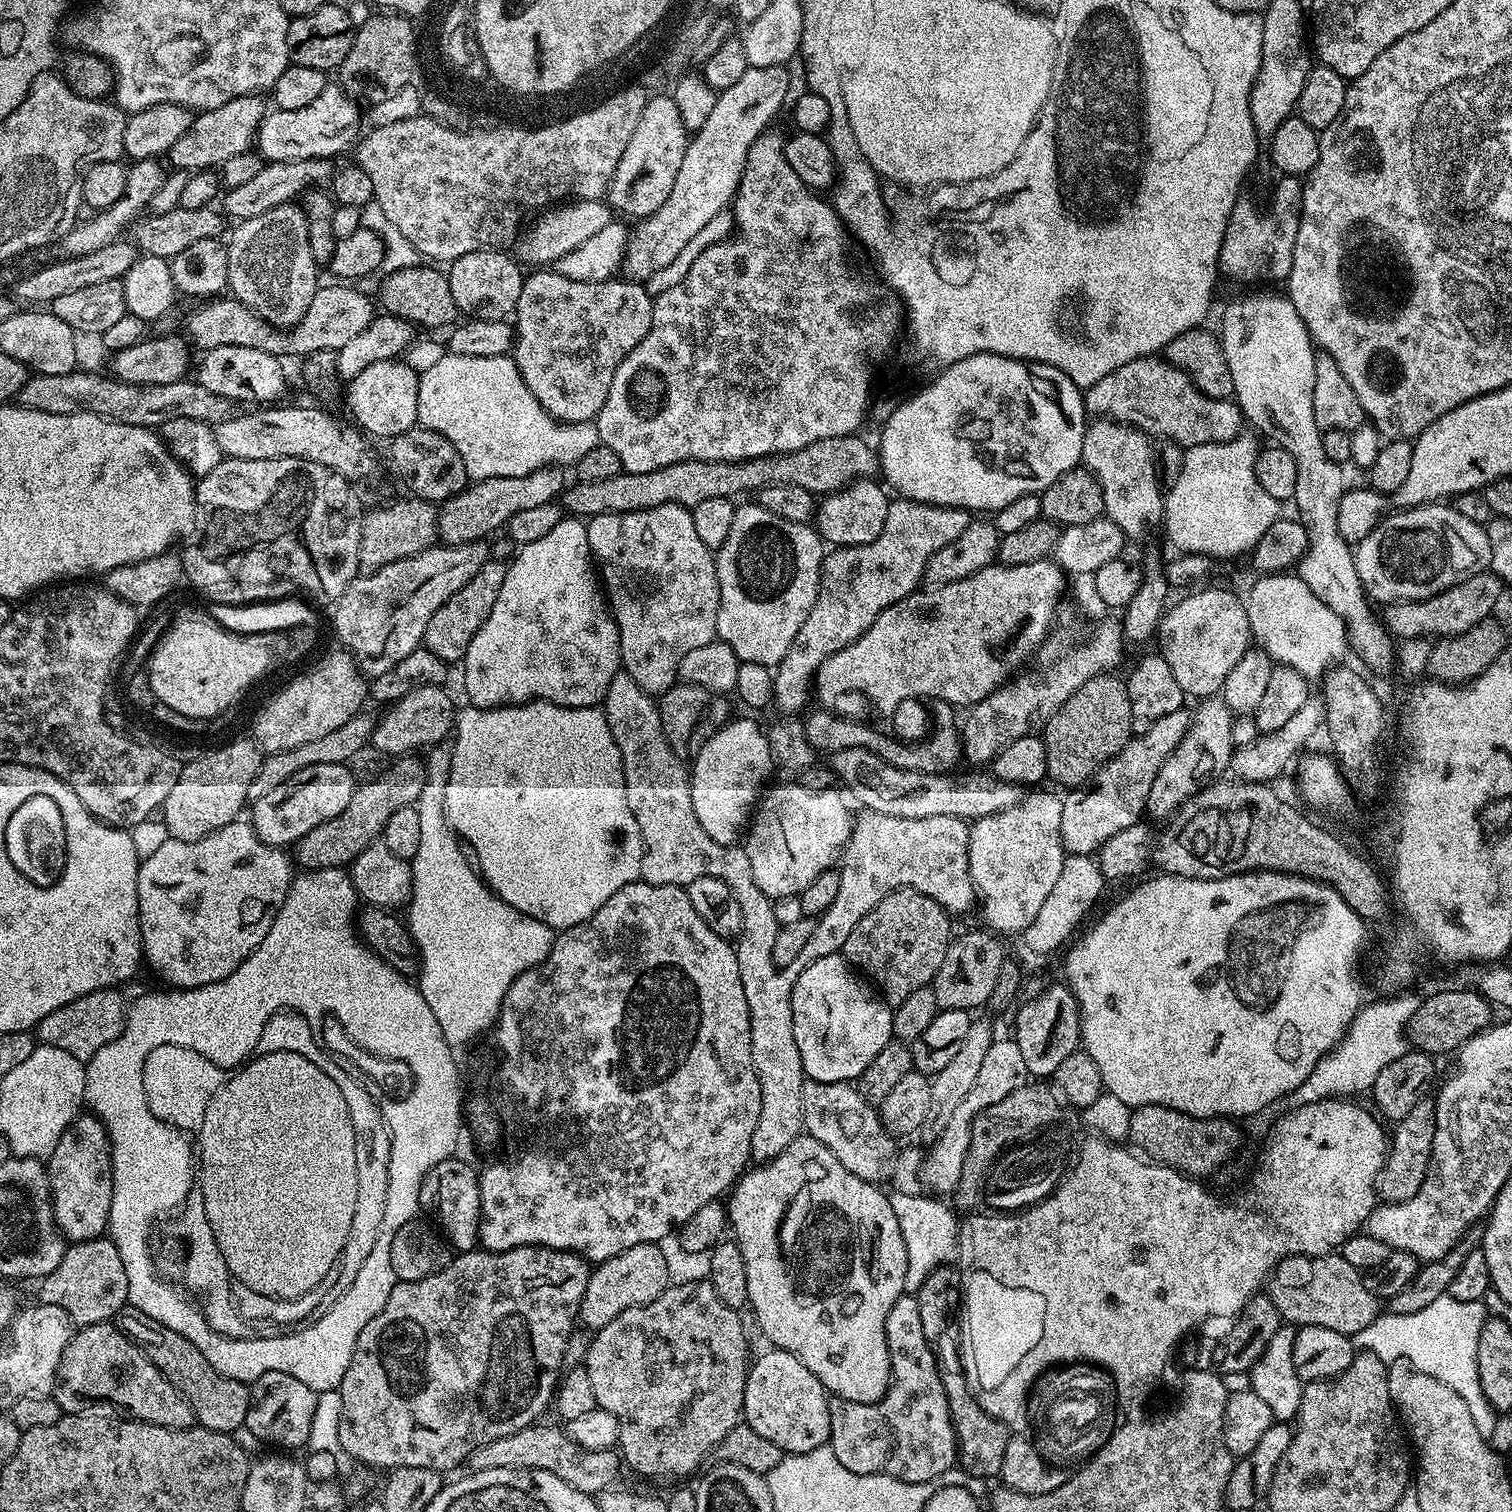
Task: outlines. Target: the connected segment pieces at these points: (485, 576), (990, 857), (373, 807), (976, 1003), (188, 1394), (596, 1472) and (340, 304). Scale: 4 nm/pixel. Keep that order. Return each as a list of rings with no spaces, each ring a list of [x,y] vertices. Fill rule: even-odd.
[[[496,558],[488,559],[482,566],[482,570],[478,574],[474,574],[470,583],[462,586],[462,590],[458,590],[458,594],[454,594],[445,604],[438,606],[438,610],[434,610],[434,618],[430,618],[424,631],[423,647],[438,654],[438,658],[442,658],[446,662],[463,661],[474,634],[478,634],[482,622],[486,622],[486,618],[490,618],[490,614],[494,610],[494,602],[498,602],[498,593],[502,591],[502,582],[507,573],[508,569],[503,563],[500,565]]]
[[[1036,792],[1025,795],[1024,801],[1018,806],[1014,806],[1010,810],[1006,810],[1002,814],[990,814],[986,818],[975,821],[971,825],[970,833],[968,835],[968,861],[970,862],[970,878],[974,882],[978,893],[978,912],[984,915],[984,920],[989,929],[993,933],[1001,934],[1000,932],[1016,932],[1016,934],[1023,934],[1026,926],[1030,926],[1030,922],[1034,922],[1034,918],[1038,915],[1038,909],[1046,903],[1046,897],[1050,894],[1051,888],[1055,885],[1058,878],[1058,873],[1062,870],[1062,862],[1066,855],[1064,850],[1064,843],[1062,842],[1062,806],[1063,799],[1058,795],[1055,796],[1052,792]]]
[[[409,754],[397,756],[381,776],[368,780],[357,787],[354,798],[338,814],[338,818],[330,818],[330,822],[322,822],[322,826],[314,826],[310,834],[297,840],[294,845],[294,860],[301,869],[315,870],[317,868],[347,869],[376,840],[384,835],[386,822],[390,822],[394,810],[411,808],[415,805],[418,794],[422,794],[422,786],[426,786],[426,770],[424,760],[419,755]]]
[[[983,931],[968,932],[965,936],[957,935],[948,945],[946,958],[942,958],[942,966],[938,966],[938,974],[930,985],[936,1003],[941,1009],[983,1009],[994,994],[994,986],[998,983],[998,974],[1002,970],[1006,952],[991,931]]]
[[[125,1307],[118,1317],[118,1327],[129,1340],[139,1344],[150,1362],[154,1362],[160,1373],[184,1395],[199,1427],[229,1434],[244,1427],[246,1410],[250,1410],[250,1388],[245,1381],[218,1374],[218,1370],[214,1370],[214,1366],[210,1366],[210,1362],[202,1358],[202,1350],[198,1350],[194,1342],[162,1326],[162,1322],[154,1322],[154,1318],[142,1314],[142,1310]]]
[[[544,1422],[529,1424],[514,1434],[506,1434],[506,1438],[494,1438],[494,1442],[486,1442],[478,1446],[468,1455],[467,1467],[473,1472],[482,1470],[506,1470],[507,1468],[529,1468],[530,1470],[546,1470],[562,1482],[574,1486],[574,1490],[582,1490],[589,1494],[599,1494],[611,1489],[617,1482],[616,1475],[622,1469],[622,1460],[612,1450],[586,1450],[572,1441],[563,1427],[547,1428]]]
[[[331,282],[317,287],[314,298],[310,298],[310,306],[306,306],[306,314],[291,328],[275,328],[267,320],[257,316],[240,300],[235,298],[212,298],[201,308],[196,308],[188,316],[188,332],[186,336],[193,345],[200,350],[211,350],[222,346],[250,346],[254,350],[271,352],[273,356],[288,356],[303,358],[314,354],[318,350],[335,352],[336,349],[346,346],[357,334],[362,334],[366,326],[374,318],[372,304],[359,292],[359,287],[349,286],[344,282]]]

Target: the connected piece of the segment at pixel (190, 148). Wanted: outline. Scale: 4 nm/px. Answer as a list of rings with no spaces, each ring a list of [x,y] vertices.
[[[257,94],[254,96],[239,96],[226,106],[211,108],[209,112],[199,113],[193,119],[190,130],[174,142],[174,146],[166,154],[166,160],[173,169],[189,174],[197,170],[216,170],[221,164],[226,163],[234,154],[242,154],[253,147],[260,123],[264,121],[266,107],[265,97]]]

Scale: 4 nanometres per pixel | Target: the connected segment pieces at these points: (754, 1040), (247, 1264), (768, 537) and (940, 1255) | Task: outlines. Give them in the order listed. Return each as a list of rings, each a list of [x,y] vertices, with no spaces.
[[[621,670],[614,674],[606,690],[602,709],[610,734],[614,734],[614,742],[618,742],[622,754],[626,798],[642,834],[644,853],[640,880],[658,886],[687,886],[694,878],[718,878],[730,886],[730,894],[734,894],[742,910],[744,926],[734,947],[742,991],[746,993],[746,1006],[750,1010],[750,1050],[762,1090],[762,1114],[758,1114],[758,1126],[754,1126],[752,1160],[770,1161],[802,1134],[802,1090],[806,1079],[802,1054],[798,1054],[798,1042],[794,1042],[793,977],[787,976],[784,973],[787,971],[772,960],[778,927],[772,901],[758,890],[758,882],[754,882],[750,871],[750,858],[743,847],[714,842],[710,834],[702,830],[702,822],[698,822],[690,798],[689,769],[666,742],[657,701],[642,691],[628,672]]]
[[[279,1052],[249,1059],[243,1067],[233,1071],[227,1082],[210,1098],[198,1137],[198,1192],[200,1188],[200,1196],[204,1199],[202,1211],[210,1222],[214,1239],[218,1242],[218,1249],[222,1252],[231,1279],[237,1285],[244,1285],[250,1291],[271,1296],[276,1300],[296,1300],[314,1290],[314,1286],[318,1286],[318,1282],[331,1268],[337,1267],[340,1257],[344,1254],[350,1226],[354,1222],[354,1205],[358,1198],[358,1158],[354,1158],[354,1126],[350,1110],[346,1110],[346,1098],[342,1098],[342,1090],[338,1090],[334,1078],[330,1078],[330,1074],[322,1074],[322,1070],[318,1070],[314,1062],[302,1058],[302,1054]]]
[[[755,502],[744,505],[741,503],[734,514],[730,534],[726,534],[726,542],[715,553],[716,573],[720,587],[720,605],[718,606],[718,622],[716,623],[716,635],[719,640],[726,642],[726,646],[730,646],[730,650],[734,650],[734,654],[742,662],[758,662],[769,666],[779,666],[782,658],[786,658],[786,650],[790,650],[790,642],[794,642],[794,634],[798,634],[798,630],[802,630],[802,622],[806,622],[806,614],[810,614],[810,610],[818,598],[820,567],[824,565],[825,555],[826,545],[820,539],[820,534],[815,527],[798,522],[786,522],[786,518],[778,518],[778,514],[770,514],[770,510],[766,510],[762,505]]]
[[[898,1192],[889,1195],[891,1209],[898,1220],[903,1242],[907,1250],[905,1293],[915,1294],[921,1288],[926,1274],[938,1267],[955,1263],[958,1256],[958,1224],[953,1212],[937,1197],[928,1194],[902,1194]]]

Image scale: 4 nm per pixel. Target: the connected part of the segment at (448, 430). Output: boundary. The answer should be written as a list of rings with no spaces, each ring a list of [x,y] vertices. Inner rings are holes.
[[[446,354],[442,360],[435,363],[430,370],[419,373],[419,378],[418,414],[416,415],[419,427],[434,430],[439,436],[445,436],[445,438],[452,443],[454,450],[458,450],[458,454],[462,454],[462,466],[466,466],[466,474],[468,475],[469,481],[475,482],[477,480],[485,480],[486,478],[514,478],[515,476],[525,476],[539,468],[572,466],[575,465],[576,461],[582,458],[582,454],[586,454],[586,450],[594,450],[594,446],[598,442],[595,423],[570,424],[561,422],[555,420],[554,417],[540,405],[534,398],[534,394],[530,394],[526,382],[520,376],[516,361],[511,355],[499,356],[498,358],[466,358],[465,356]]]

